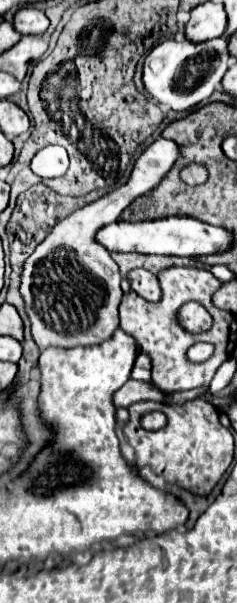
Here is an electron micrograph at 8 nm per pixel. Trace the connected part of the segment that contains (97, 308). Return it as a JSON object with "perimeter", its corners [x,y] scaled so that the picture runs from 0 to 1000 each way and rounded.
{"perimeter":[[[650,232],[565,269],[540,302],[414,332],[262,362],[160,405],[101,438],[84,484],[135,534],[135,561],[169,577],[397,574],[473,561],[498,547],[498,504],[515,498],[515,458],[464,418],[405,398],[405,385],[498,365],[506,352],[608,318],[633,318],[726,279],[751,242],[726,232]]]}

